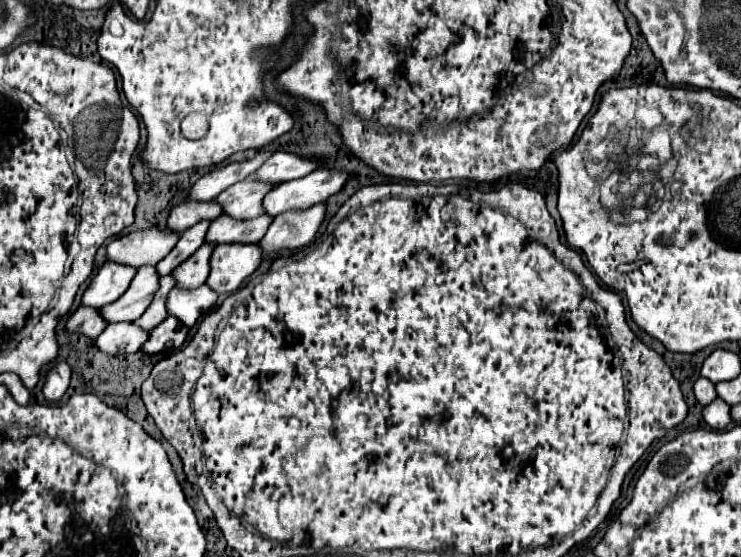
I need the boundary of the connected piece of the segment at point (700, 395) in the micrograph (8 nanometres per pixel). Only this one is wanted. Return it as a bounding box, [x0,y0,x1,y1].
[694,377,718,405]

